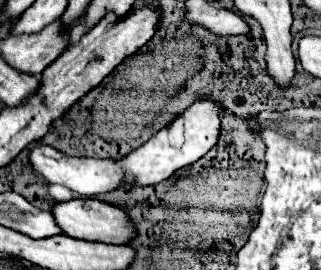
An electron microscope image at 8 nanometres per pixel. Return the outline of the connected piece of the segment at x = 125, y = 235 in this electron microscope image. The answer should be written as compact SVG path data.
M74 198L74 200L66 200L66 202L56 202L52 206L52 216L66 236L80 238L80 240L126 244L134 236L134 228L128 222L128 216L120 208L116 208L108 202L96 200L96 198Z

